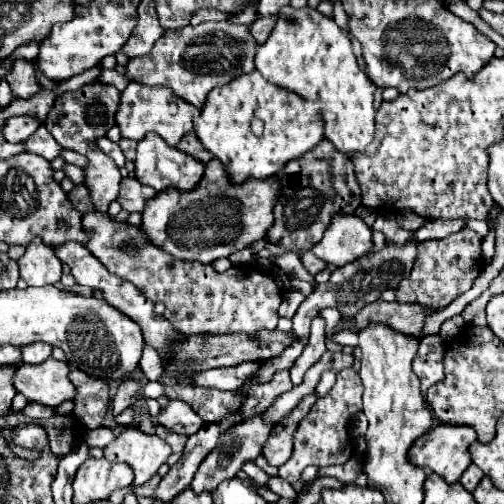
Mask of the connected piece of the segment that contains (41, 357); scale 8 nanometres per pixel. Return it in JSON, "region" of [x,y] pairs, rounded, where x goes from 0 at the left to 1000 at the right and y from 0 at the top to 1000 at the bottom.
{"region":[[[56,683],[52,690],[44,690],[44,718],[52,722],[83,722],[87,714],[95,714],[103,702],[103,687],[99,683]]]}

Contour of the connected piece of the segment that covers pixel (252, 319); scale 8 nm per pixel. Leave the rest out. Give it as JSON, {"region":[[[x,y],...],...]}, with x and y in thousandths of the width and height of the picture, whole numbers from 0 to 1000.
{"region":[[[194,421],[163,429],[163,452],[175,464],[175,480],[167,484],[175,500],[218,540],[262,560],[302,599],[325,599],[325,631],[361,663],[429,663],[429,655],[488,655],[504,663],[520,651],[548,651],[560,579],[540,548],[504,532],[456,532],[433,544],[421,528],[345,516],[317,492],[302,492],[278,448],[222,440],[218,433],[187,437],[187,429]]]}

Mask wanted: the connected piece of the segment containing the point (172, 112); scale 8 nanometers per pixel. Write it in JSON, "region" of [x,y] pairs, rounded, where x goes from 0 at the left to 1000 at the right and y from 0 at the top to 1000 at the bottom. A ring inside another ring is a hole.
{"region":[[[258,163],[258,171],[242,183],[230,242],[242,258],[242,274],[278,282],[294,262],[310,262],[333,290],[349,290],[361,278],[361,270],[381,258],[381,238],[393,226],[397,218],[389,210],[349,190],[337,175],[286,171],[278,163]]]}

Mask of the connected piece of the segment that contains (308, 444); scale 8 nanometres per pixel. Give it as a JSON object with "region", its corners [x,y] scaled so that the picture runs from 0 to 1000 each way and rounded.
{"region":[[[683,730],[675,742],[671,742],[671,754],[667,762],[659,766],[659,774],[643,786],[643,790],[631,790],[631,798],[619,806],[619,813],[611,817],[611,825],[591,841],[591,853],[583,861],[583,897],[575,905],[575,913],[552,929],[552,944],[575,960],[591,956],[595,952],[595,940],[607,925],[663,925],[663,921],[683,921],[694,905],[698,905],[698,873],[694,873],[694,861],[690,861],[690,841],[698,833],[702,821],[710,821],[718,813],[718,758],[714,758],[714,746],[702,738],[702,730]]]}

